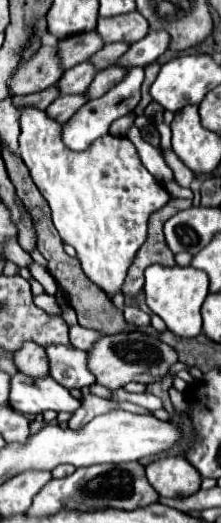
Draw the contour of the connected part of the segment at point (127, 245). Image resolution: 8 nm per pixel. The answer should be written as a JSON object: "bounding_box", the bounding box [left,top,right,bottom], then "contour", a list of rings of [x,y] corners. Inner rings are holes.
{"bounding_box":[19,108,169,298],"contour":[[[35,108],[21,110],[21,136],[19,136],[19,156],[25,162],[25,166],[31,172],[31,178],[43,198],[47,200],[53,224],[65,244],[71,244],[77,250],[77,258],[81,262],[81,268],[85,276],[99,286],[109,298],[113,298],[117,292],[121,292],[121,286],[125,282],[127,270],[141,248],[141,244],[147,238],[147,220],[153,212],[157,212],[161,206],[169,202],[167,190],[147,172],[147,168],[141,164],[135,146],[129,138],[115,138],[107,134],[105,138],[99,138],[93,142],[93,146],[85,152],[73,152],[61,142],[61,126],[59,122],[53,122],[45,112]]]}

